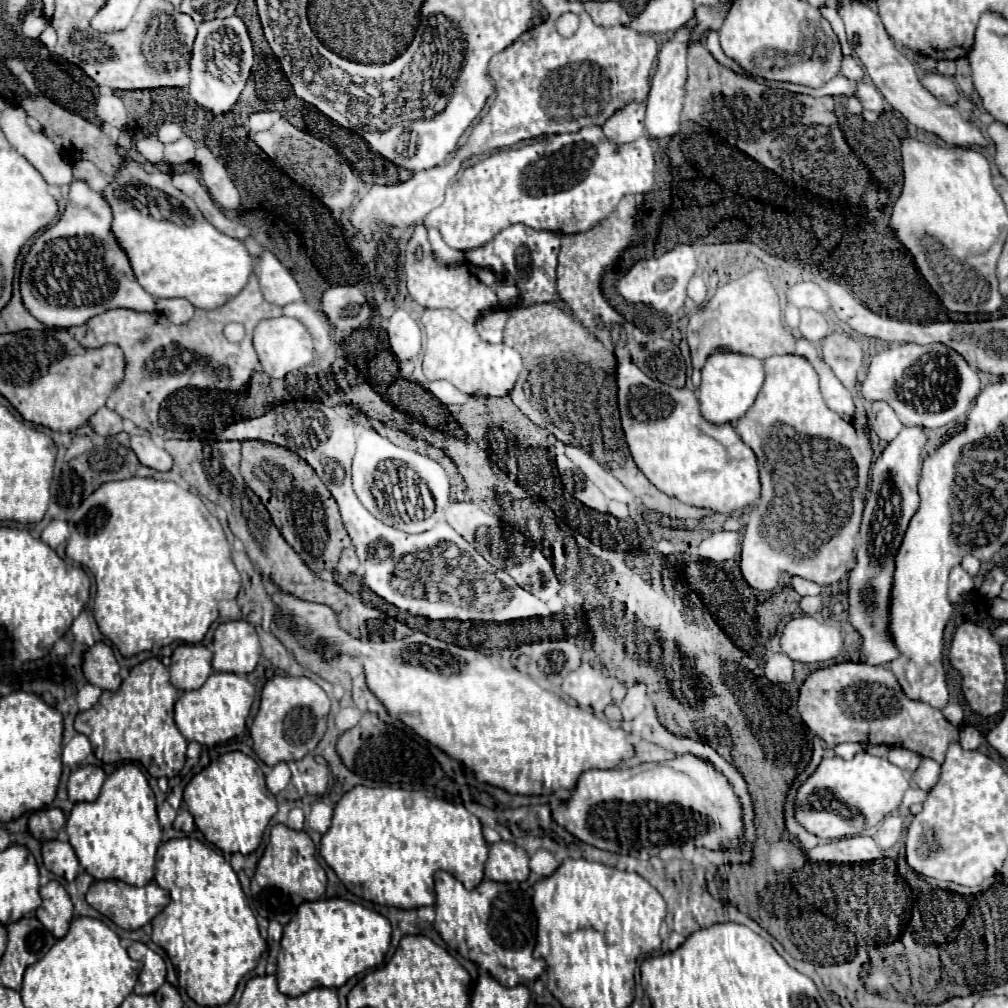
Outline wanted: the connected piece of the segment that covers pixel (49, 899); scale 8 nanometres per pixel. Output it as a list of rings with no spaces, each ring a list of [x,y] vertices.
[[[50,880],[46,886],[40,888],[42,906],[36,910],[36,918],[48,928],[56,938],[62,938],[72,922],[72,902],[68,892],[56,882]]]

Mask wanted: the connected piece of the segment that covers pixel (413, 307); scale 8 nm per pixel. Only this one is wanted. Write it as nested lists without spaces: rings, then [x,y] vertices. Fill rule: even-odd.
[[[408,292],[408,302],[406,302],[406,306],[404,306],[404,308],[396,308],[396,310],[398,309],[403,309],[406,310],[406,312],[408,312],[408,314],[410,314],[410,316],[412,316],[412,318],[414,318],[414,320],[416,320],[416,324],[418,324],[418,328],[420,328],[420,336],[422,336],[422,340],[420,340],[420,352],[418,352],[418,354],[423,354],[423,359],[424,359],[424,354],[426,354],[426,333],[424,330],[424,326],[422,324],[422,314],[424,314],[424,310],[430,309],[430,310],[448,310],[448,308],[426,308],[426,306],[422,306],[422,304],[418,304],[418,302],[416,302],[416,300],[414,300],[414,298],[412,298],[412,296],[410,296],[410,292]]]

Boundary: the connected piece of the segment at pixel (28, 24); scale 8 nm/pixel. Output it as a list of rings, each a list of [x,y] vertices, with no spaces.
[[[28,10],[28,14],[24,16],[24,22],[22,22],[22,32],[24,32],[24,36],[28,36],[28,38],[38,38],[44,28],[46,28],[46,22],[44,22],[40,16],[34,16],[32,10]]]

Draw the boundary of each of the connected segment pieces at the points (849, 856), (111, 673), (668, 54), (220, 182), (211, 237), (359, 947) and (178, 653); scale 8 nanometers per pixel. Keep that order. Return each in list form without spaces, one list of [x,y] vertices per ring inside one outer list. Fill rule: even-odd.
[[[850,836],[850,838],[840,838],[836,842],[820,844],[812,848],[808,856],[818,862],[834,862],[834,864],[870,862],[882,858],[882,850],[878,848],[876,840],[870,836]]]
[[[96,642],[82,654],[82,670],[86,680],[102,690],[116,690],[122,684],[116,656],[104,642]]]
[[[692,16],[684,26],[680,26],[672,36],[660,46],[658,52],[658,66],[652,78],[650,94],[648,94],[648,106],[646,106],[646,130],[652,138],[670,138],[678,132],[680,124],[680,112],[684,102],[684,86],[686,86],[686,50],[694,40],[694,26],[696,16]]]
[[[206,145],[197,146],[194,160],[202,172],[202,182],[208,188],[214,202],[226,210],[236,210],[240,206],[240,192],[232,184],[226,166],[218,162],[212,149]]]
[[[126,130],[118,138],[118,150],[124,156],[126,164],[112,178],[112,184],[104,190],[104,196],[108,196],[108,202],[112,204],[114,212],[112,232],[116,232],[116,240],[120,240],[120,246],[128,252],[130,264],[140,286],[154,298],[186,298],[194,308],[202,310],[220,308],[230,298],[240,294],[240,290],[248,284],[248,278],[260,258],[254,256],[242,240],[222,234],[212,224],[208,224],[208,220],[200,214],[192,198],[184,196],[178,188],[174,188],[168,174],[150,174],[136,162],[132,162],[128,158],[128,152],[132,150],[132,136]]]
[[[342,898],[304,902],[284,926],[276,962],[278,988],[286,996],[300,996],[312,988],[340,988],[354,974],[382,964],[390,946],[390,922],[382,914]]]
[[[180,644],[172,652],[170,680],[178,690],[196,690],[212,674],[212,652],[202,644]]]

